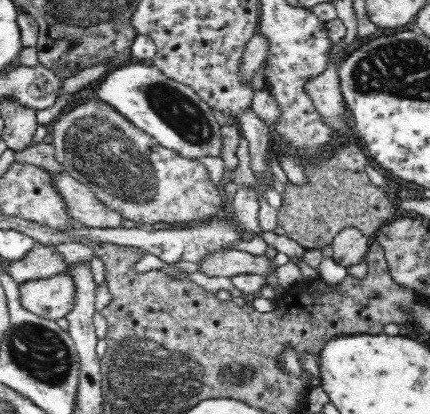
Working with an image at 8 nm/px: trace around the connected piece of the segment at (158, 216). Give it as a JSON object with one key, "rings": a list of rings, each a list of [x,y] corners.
{"rings":[[[92,99],[78,106],[72,105],[57,116],[52,129],[54,157],[63,164],[64,172],[90,187],[103,205],[121,213],[123,218],[134,220],[144,227],[165,222],[167,226],[180,228],[222,215],[223,198],[219,195],[220,190],[209,180],[207,169],[199,159],[183,158],[183,154],[161,146],[150,134],[131,124],[117,110],[103,104],[103,101]]]}

